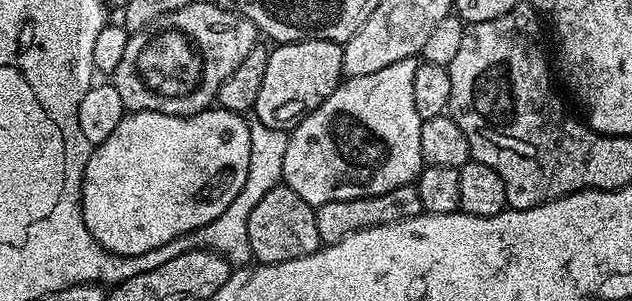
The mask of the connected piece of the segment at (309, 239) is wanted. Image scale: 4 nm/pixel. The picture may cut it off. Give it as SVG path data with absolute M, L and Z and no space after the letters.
M278 184L256 206L250 214L250 223L246 223L253 258L261 265L286 263L290 259L302 259L321 249L318 239L316 210L298 191L286 184Z

